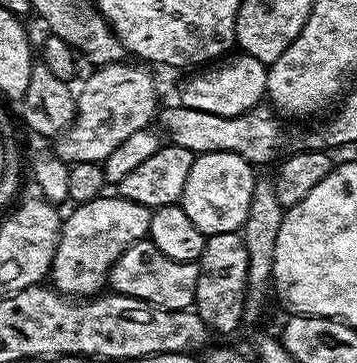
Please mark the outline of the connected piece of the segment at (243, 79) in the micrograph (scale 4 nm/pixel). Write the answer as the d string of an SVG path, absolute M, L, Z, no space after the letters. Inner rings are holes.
M245 52L226 56L222 61L208 64L188 75L179 85L178 102L187 108L216 113L220 116L238 116L258 106L266 96L268 66Z

